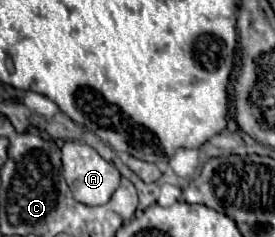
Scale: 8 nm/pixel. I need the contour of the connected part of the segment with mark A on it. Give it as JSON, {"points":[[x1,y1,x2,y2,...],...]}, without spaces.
{"points":[[67,141,61,147,61,153,63,153,63,175,65,175,65,181,69,183,69,187,73,189,73,197,85,205,107,203,109,197,113,195,113,191,121,183,121,173,111,163,107,163,93,147,85,145,81,141]]}

